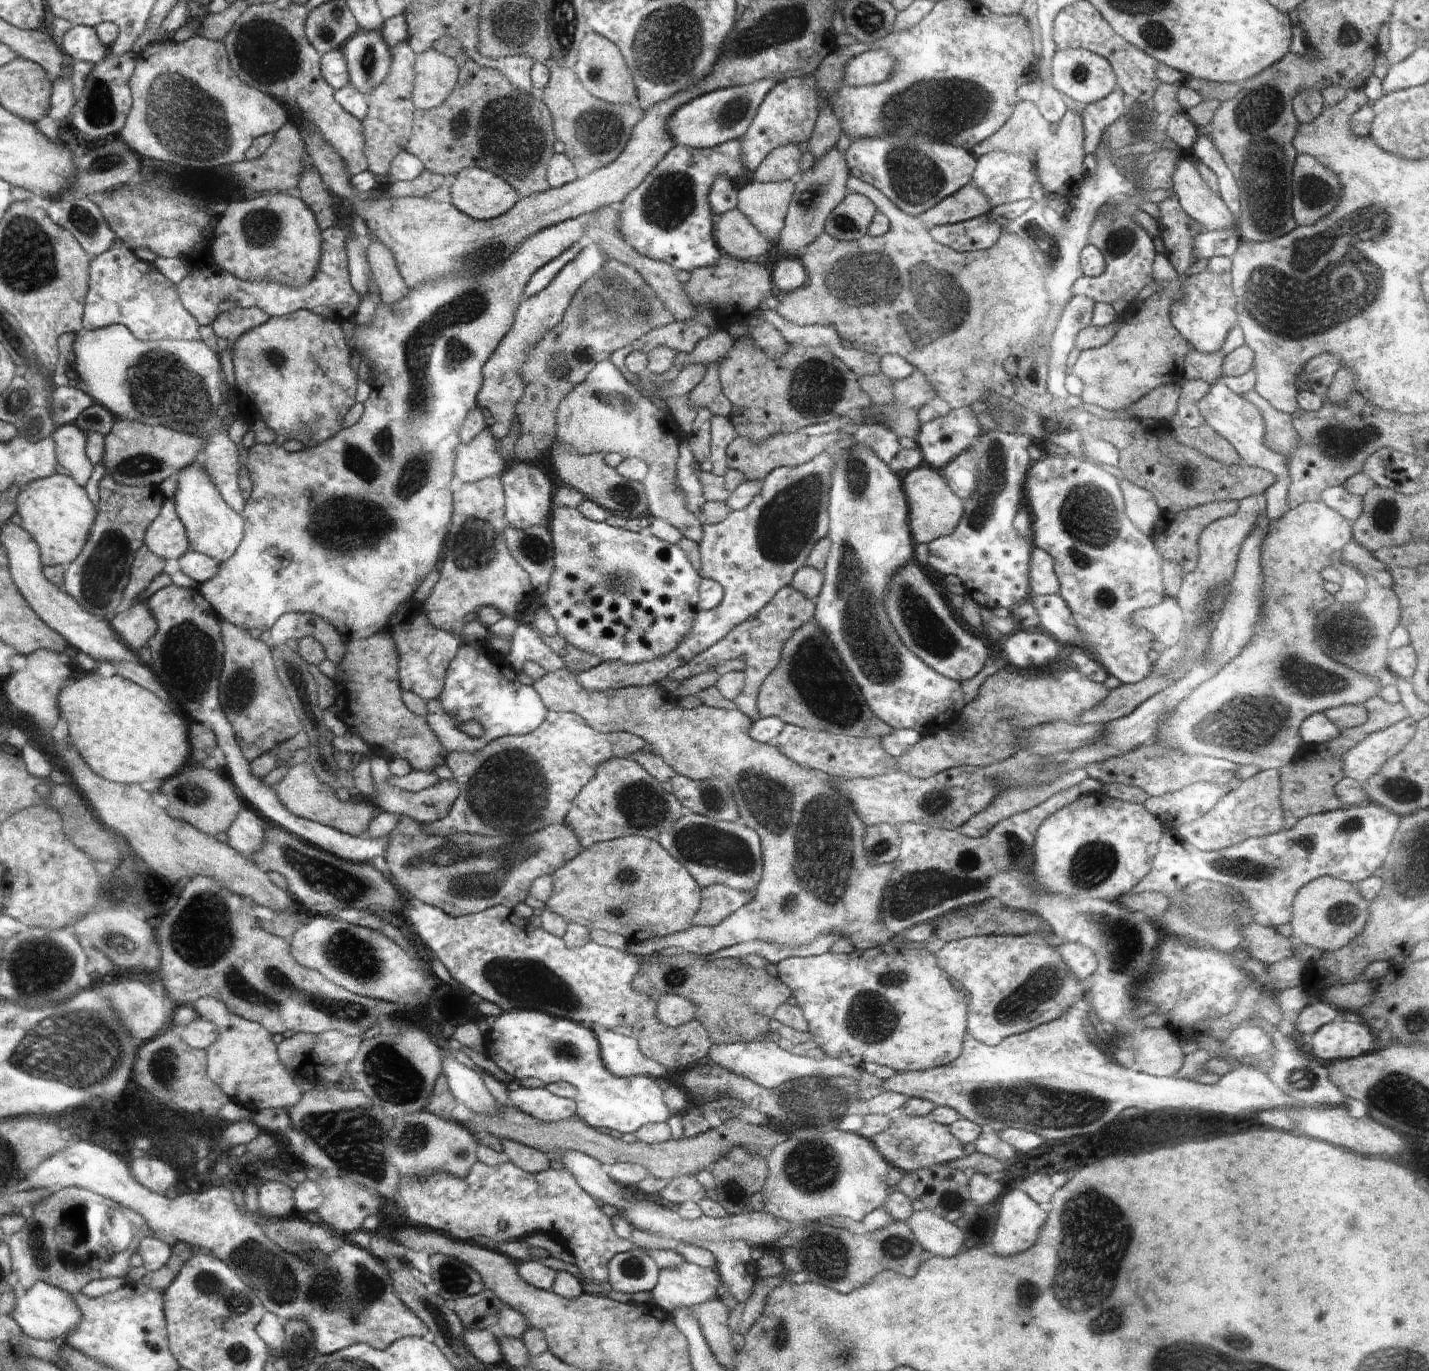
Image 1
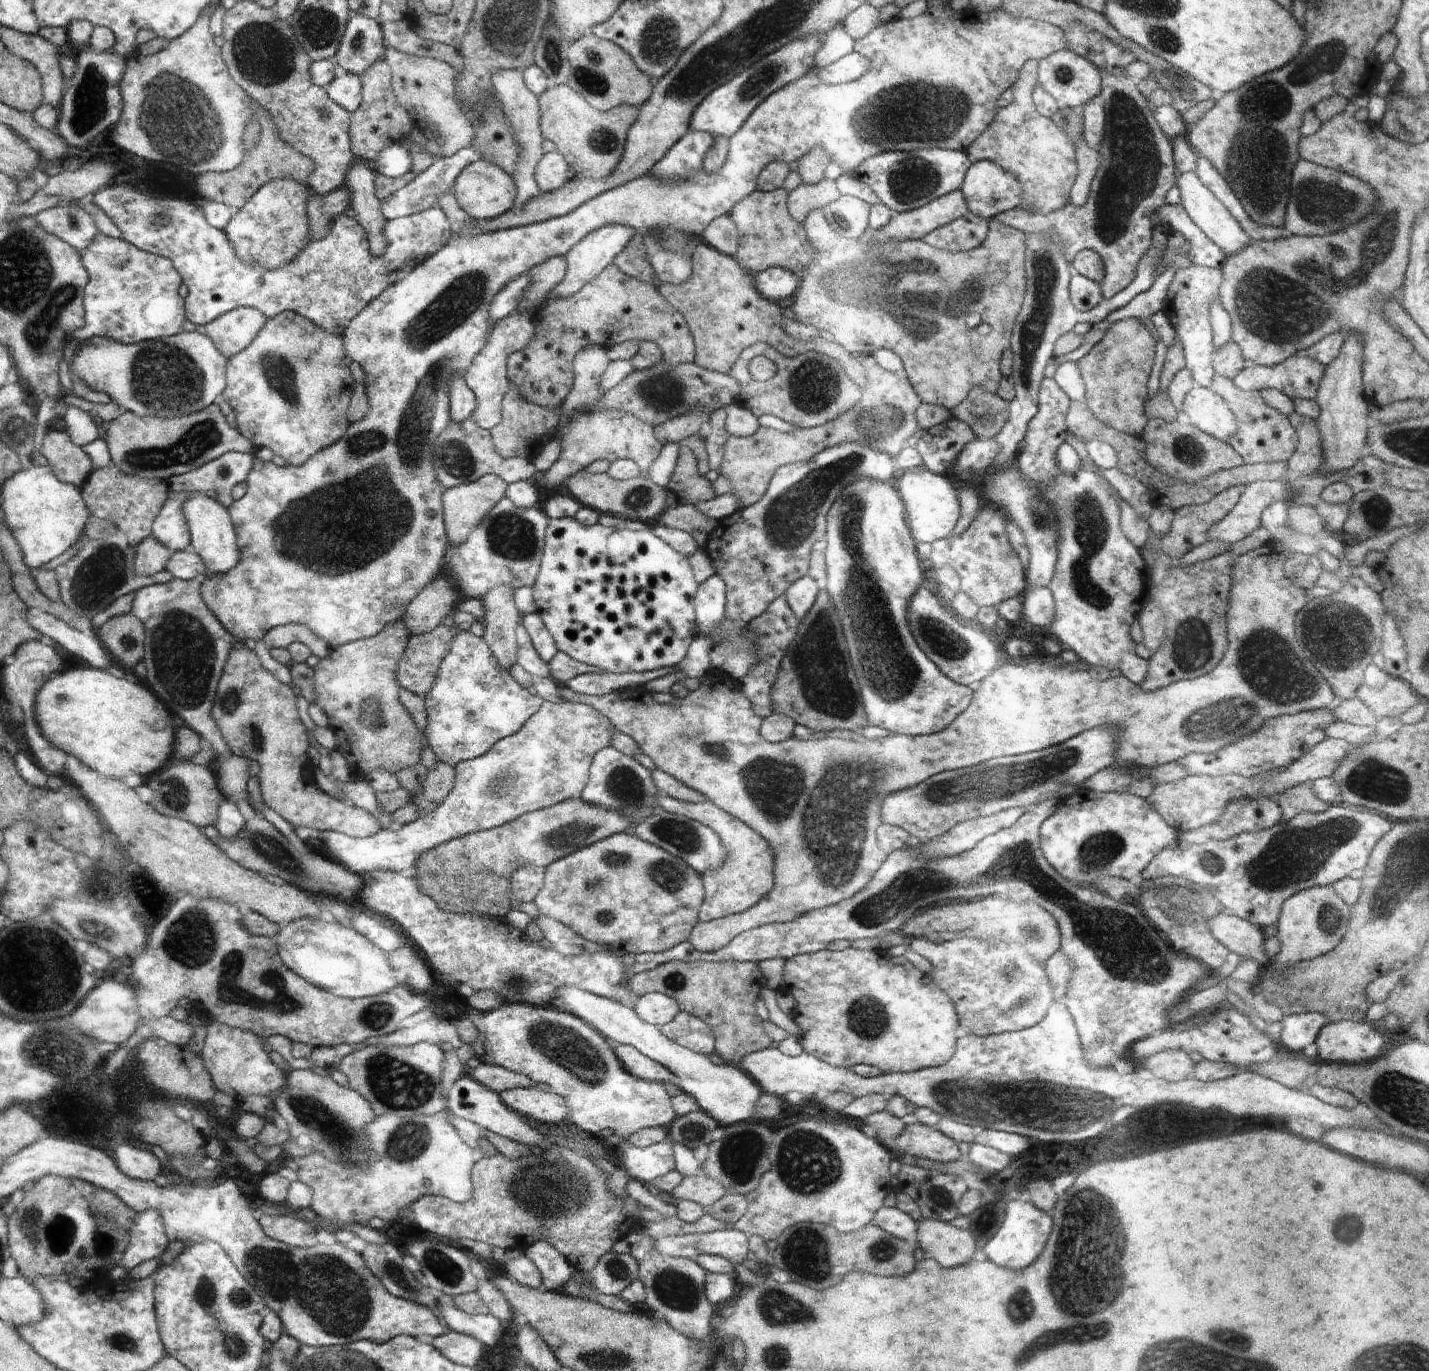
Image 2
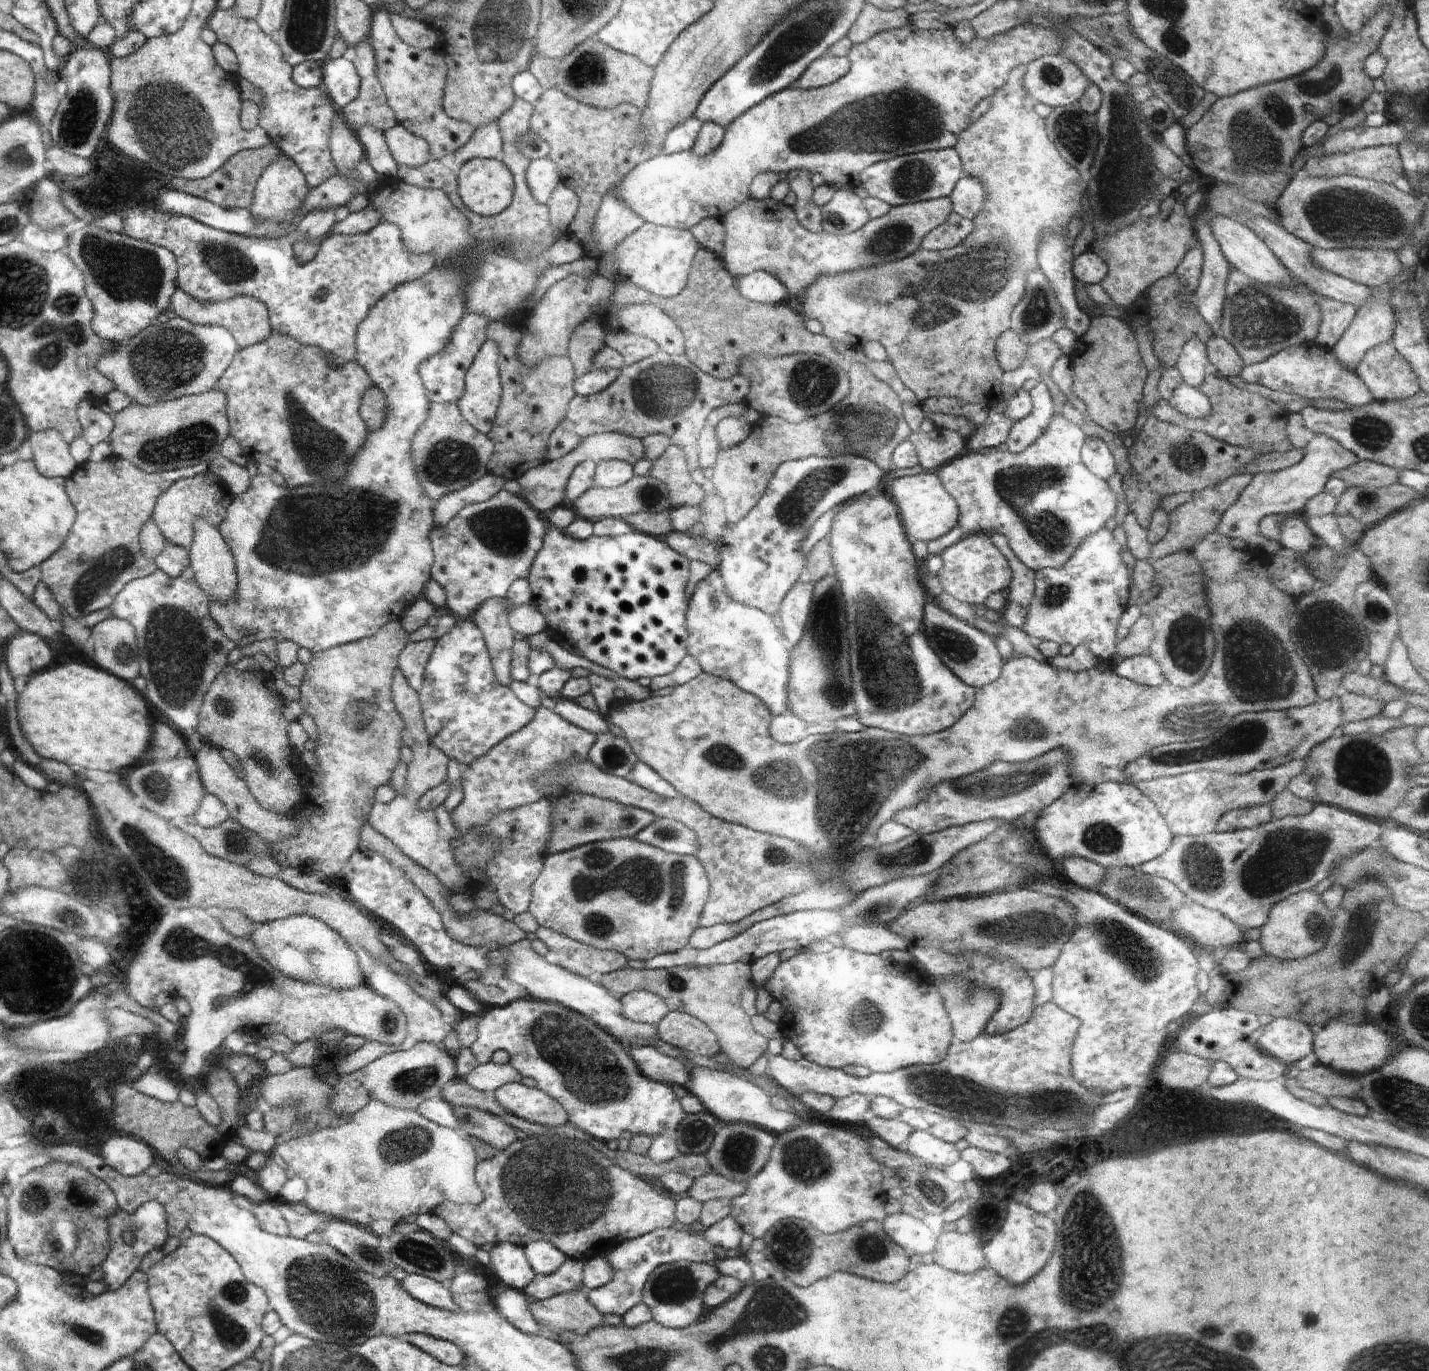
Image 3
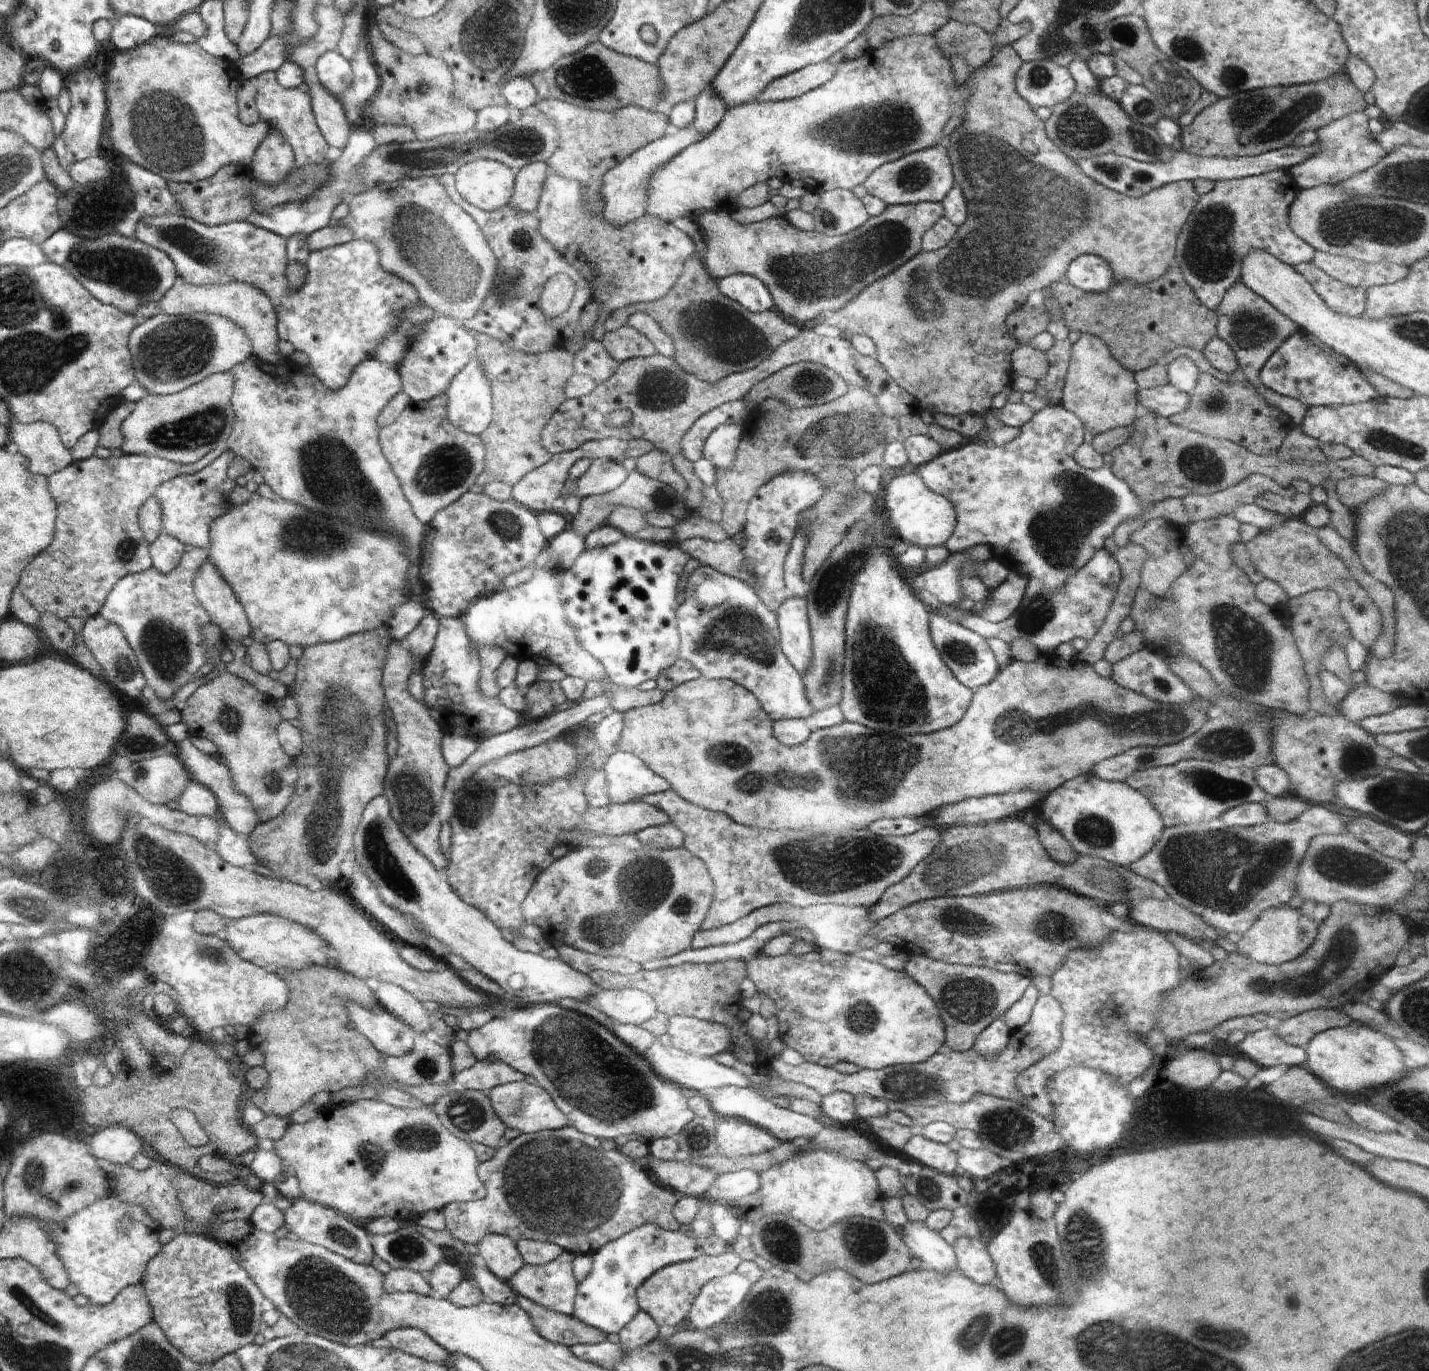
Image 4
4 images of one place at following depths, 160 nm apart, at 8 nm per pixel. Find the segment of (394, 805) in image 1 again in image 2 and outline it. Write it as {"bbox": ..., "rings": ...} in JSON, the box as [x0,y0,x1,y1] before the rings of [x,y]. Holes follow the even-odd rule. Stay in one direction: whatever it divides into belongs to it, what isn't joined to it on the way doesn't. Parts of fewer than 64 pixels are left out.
{"bbox":[410,760,456,814],"rings":[[[437,760],[434,769],[427,771],[427,779],[421,792],[412,796],[410,802],[420,814],[422,811],[431,812],[453,790],[455,780],[456,770],[453,766]]]}

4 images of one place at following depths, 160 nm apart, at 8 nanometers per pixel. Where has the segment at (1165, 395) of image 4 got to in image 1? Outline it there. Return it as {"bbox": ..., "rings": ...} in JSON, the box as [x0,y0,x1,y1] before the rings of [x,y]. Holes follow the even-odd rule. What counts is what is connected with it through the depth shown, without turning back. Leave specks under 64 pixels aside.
{"bbox":[1197,384,1291,520],"rings":[[[1214,384],[1204,400],[1197,404],[1201,415],[1205,418],[1206,425],[1210,425],[1216,432],[1226,438],[1238,451],[1243,464],[1251,467],[1260,467],[1272,471],[1277,481],[1271,484],[1263,493],[1267,503],[1264,514],[1269,520],[1276,520],[1288,509],[1287,494],[1291,485],[1291,472],[1289,471],[1288,457],[1271,451],[1265,444],[1266,425],[1260,409],[1249,400],[1235,392],[1230,392],[1224,384]]]}

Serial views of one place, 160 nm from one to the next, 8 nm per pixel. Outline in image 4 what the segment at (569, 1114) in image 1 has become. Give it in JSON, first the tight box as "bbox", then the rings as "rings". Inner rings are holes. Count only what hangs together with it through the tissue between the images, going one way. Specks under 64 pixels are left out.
{"bbox":[489,1080,568,1133],"rings":[[[524,1080],[501,1084],[491,1088],[489,1099],[497,1115],[506,1124],[506,1128],[513,1128],[518,1132],[533,1133],[546,1129],[554,1130],[568,1124],[567,1116],[557,1107],[553,1097],[538,1084],[529,1084]]]}

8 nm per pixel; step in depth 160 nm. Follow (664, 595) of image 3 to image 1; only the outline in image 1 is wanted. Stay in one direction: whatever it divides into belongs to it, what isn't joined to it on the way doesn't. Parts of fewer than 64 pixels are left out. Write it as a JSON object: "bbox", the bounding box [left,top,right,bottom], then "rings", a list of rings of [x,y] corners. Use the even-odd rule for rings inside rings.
{"bbox":[540,505,701,665],"rings":[[[554,505],[553,523],[550,524],[550,530],[553,535],[553,544],[555,548],[555,570],[552,574],[552,580],[549,590],[540,596],[540,603],[549,610],[557,624],[557,630],[560,636],[563,636],[570,644],[582,649],[583,651],[594,653],[602,661],[622,661],[629,665],[635,665],[642,661],[651,661],[659,659],[676,648],[676,645],[686,636],[690,630],[692,622],[699,613],[699,584],[701,576],[699,572],[690,564],[686,553],[678,544],[673,545],[669,542],[660,540],[658,537],[649,534],[635,533],[624,530],[620,527],[614,527],[608,523],[599,523],[587,519],[577,508],[563,507]]]}

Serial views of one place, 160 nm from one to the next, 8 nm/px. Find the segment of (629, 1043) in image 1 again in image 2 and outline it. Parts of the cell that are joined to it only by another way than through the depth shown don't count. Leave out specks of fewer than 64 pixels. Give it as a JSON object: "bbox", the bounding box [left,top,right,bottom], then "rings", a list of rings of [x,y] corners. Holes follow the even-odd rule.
{"bbox":[608,1040,675,1083],"rings":[[[608,1040],[608,1043],[632,1076],[642,1080],[655,1080],[659,1083],[675,1081],[673,1072],[658,1064],[658,1061],[647,1057],[645,1053],[641,1053],[632,1045],[614,1044],[613,1040]]]}

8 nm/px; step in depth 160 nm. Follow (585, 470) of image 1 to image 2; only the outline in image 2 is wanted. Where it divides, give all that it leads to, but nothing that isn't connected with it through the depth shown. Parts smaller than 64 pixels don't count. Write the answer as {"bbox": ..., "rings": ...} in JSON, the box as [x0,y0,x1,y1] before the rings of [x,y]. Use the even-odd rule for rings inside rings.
{"bbox":[567,469,667,525],"rings":[[[582,469],[567,478],[567,485],[572,496],[578,499],[582,506],[587,506],[598,512],[617,515],[623,519],[637,521],[640,525],[656,518],[667,506],[667,492],[659,484],[644,475],[633,479],[616,480],[608,472],[589,473]]]}

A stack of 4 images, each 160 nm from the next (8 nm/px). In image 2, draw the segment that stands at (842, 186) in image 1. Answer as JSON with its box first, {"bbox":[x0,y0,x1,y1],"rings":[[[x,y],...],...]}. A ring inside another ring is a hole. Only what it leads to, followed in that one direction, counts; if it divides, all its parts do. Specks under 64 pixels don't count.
{"bbox":[787,179,840,223],"rings":[[[822,179],[816,184],[801,183],[796,189],[789,192],[787,196],[787,207],[789,213],[799,223],[803,223],[806,215],[812,209],[821,209],[839,197],[840,193],[835,181]]]}

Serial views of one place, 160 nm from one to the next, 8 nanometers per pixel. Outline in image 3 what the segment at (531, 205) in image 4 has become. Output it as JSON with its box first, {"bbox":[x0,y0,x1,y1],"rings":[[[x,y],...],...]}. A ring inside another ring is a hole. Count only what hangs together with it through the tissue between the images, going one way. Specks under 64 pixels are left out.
{"bbox":[526,158,561,204],"rings":[[[550,158],[534,159],[526,170],[526,182],[529,184],[534,200],[537,200],[538,204],[546,204],[561,182],[561,176],[557,165]]]}

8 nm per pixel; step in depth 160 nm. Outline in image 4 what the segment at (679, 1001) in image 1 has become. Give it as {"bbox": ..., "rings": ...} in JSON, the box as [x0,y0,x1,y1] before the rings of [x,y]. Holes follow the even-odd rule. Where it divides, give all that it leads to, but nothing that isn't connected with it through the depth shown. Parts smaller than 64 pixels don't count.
{"bbox":[598,990,658,1026],"rings":[[[598,990],[598,1010],[624,1024],[640,1026],[658,1013],[656,1003],[650,994],[636,990]]]}

